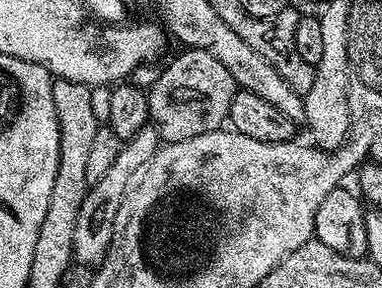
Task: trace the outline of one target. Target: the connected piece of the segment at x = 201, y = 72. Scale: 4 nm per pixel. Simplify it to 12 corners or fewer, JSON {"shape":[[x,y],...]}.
{"shape":[[202,49],[182,53],[149,86],[162,142],[228,122],[231,71]]}

